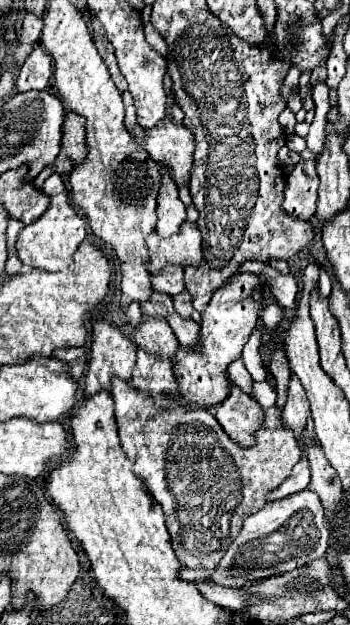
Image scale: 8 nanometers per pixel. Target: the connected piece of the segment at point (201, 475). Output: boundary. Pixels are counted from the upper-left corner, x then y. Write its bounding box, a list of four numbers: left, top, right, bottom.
[113,379,301,581]

